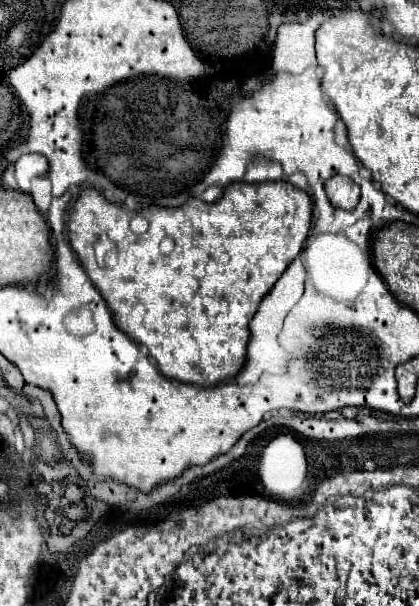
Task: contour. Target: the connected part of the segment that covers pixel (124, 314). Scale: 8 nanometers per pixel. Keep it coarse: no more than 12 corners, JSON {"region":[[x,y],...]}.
{"region":[[82,189],[72,249],[166,377],[244,367],[308,193],[137,212]]}

